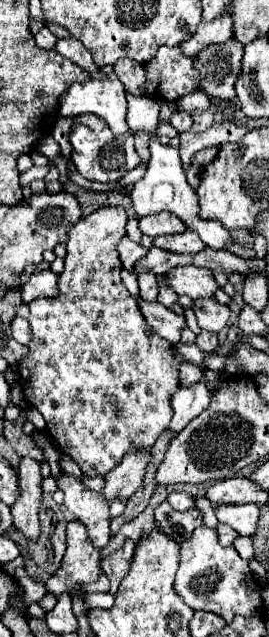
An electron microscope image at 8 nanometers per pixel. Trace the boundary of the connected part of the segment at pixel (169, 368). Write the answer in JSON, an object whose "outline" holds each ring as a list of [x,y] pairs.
{"outline":[[[101,207],[95,213],[91,213],[89,217],[81,219],[75,227],[69,229],[69,241],[67,241],[67,257],[65,257],[65,269],[59,275],[59,295],[53,299],[35,299],[29,303],[31,315],[29,315],[29,325],[31,325],[31,343],[27,357],[19,363],[17,373],[19,373],[19,385],[25,393],[25,399],[43,415],[45,423],[47,423],[47,433],[49,437],[61,447],[59,451],[67,457],[71,457],[81,471],[87,477],[95,477],[95,475],[105,475],[109,473],[117,463],[121,463],[121,459],[135,449],[151,449],[157,441],[157,437],[167,429],[169,421],[171,421],[171,395],[177,391],[179,387],[179,363],[171,357],[169,353],[169,341],[161,339],[141,317],[141,311],[137,307],[137,301],[129,295],[129,291],[125,289],[123,281],[121,281],[121,261],[119,261],[119,253],[115,251],[115,245],[121,241],[121,237],[125,235],[125,225],[127,225],[127,213],[121,207]]]}

